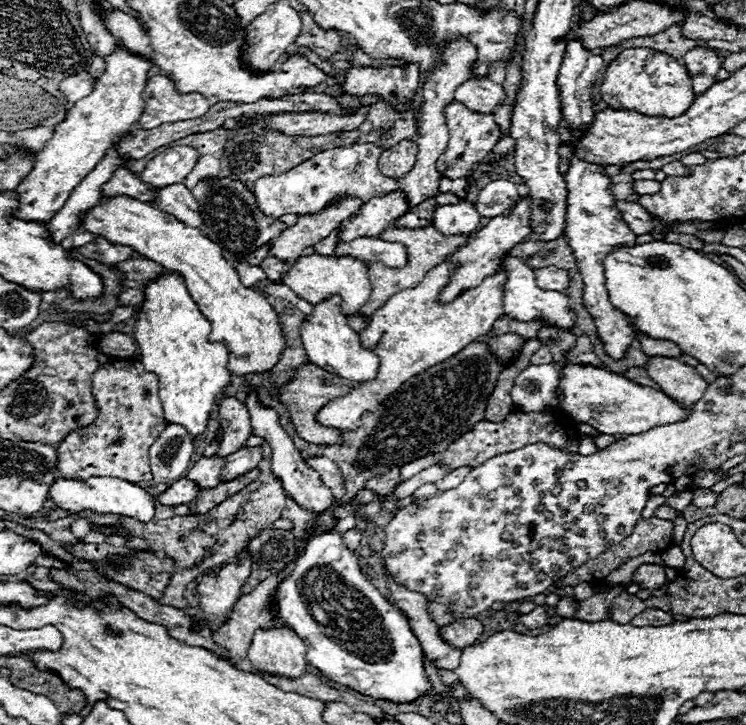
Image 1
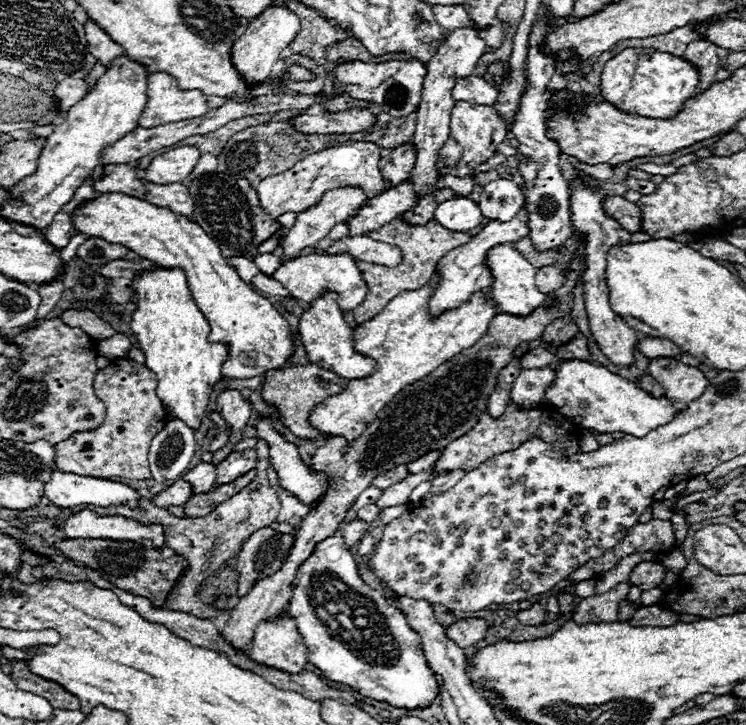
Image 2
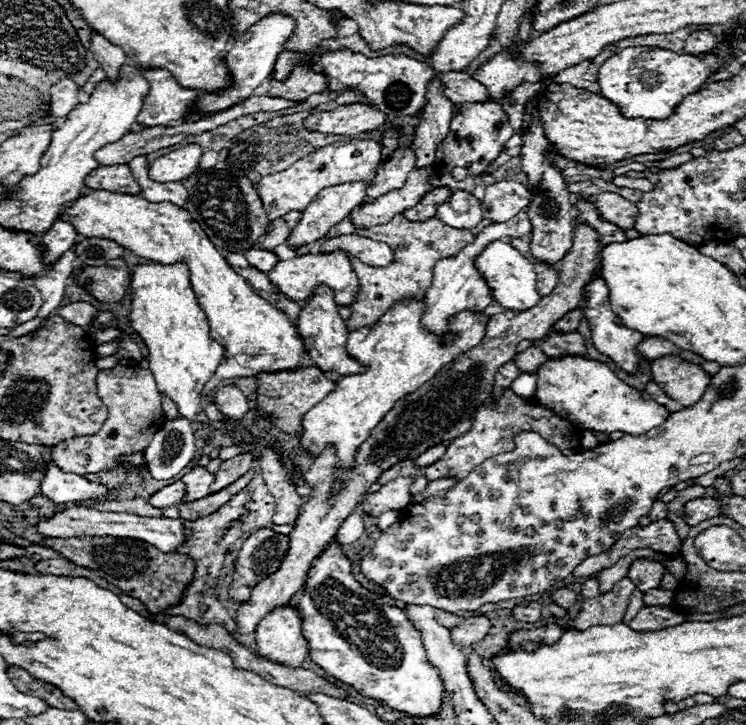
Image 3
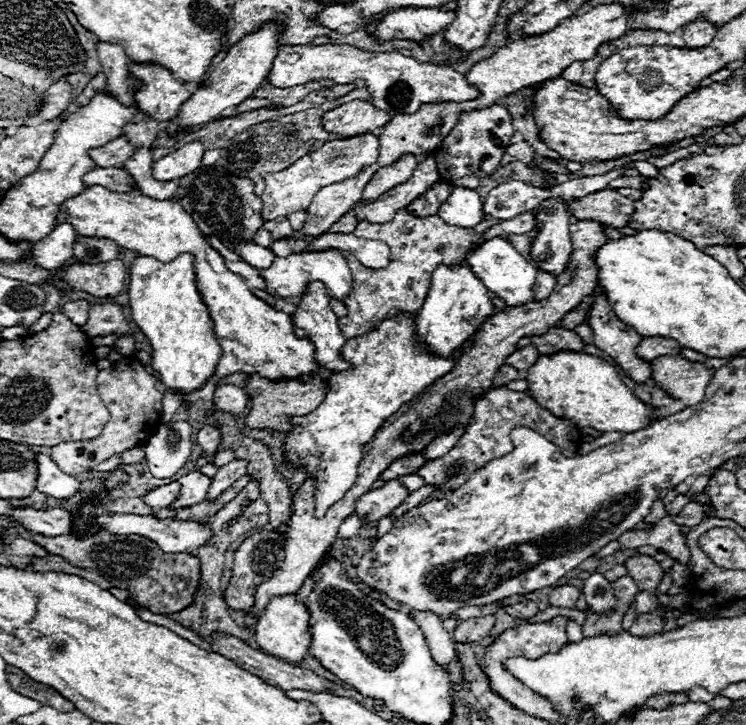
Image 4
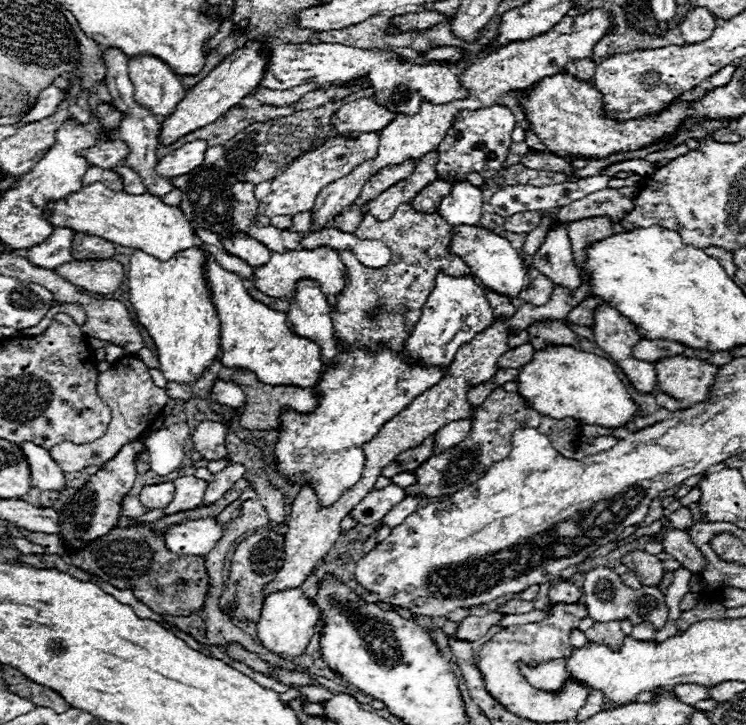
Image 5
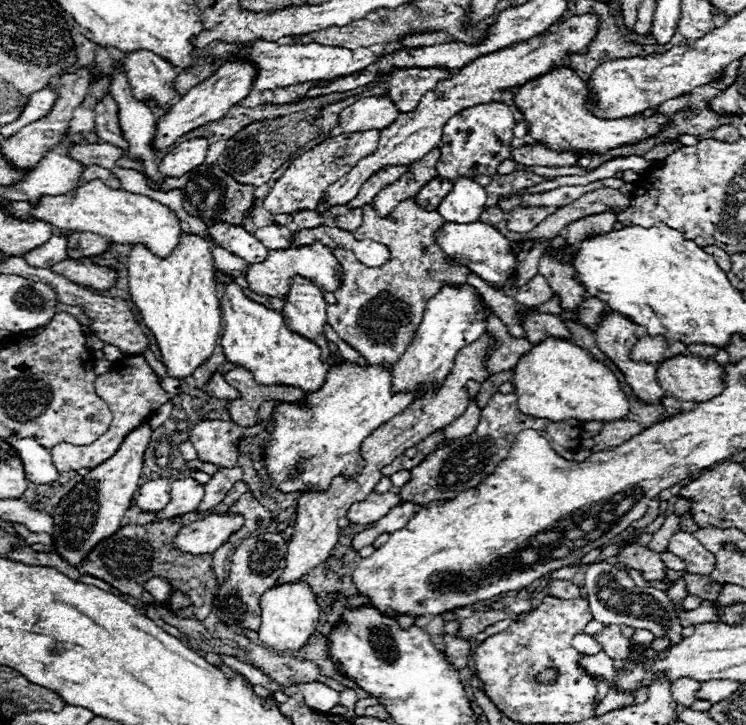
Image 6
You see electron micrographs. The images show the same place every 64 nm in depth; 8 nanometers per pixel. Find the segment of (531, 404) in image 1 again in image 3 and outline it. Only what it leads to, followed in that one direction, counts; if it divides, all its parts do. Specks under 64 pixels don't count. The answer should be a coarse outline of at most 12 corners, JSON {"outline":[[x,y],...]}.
{"outline":[[520,374],[510,390],[534,400],[536,376]]}

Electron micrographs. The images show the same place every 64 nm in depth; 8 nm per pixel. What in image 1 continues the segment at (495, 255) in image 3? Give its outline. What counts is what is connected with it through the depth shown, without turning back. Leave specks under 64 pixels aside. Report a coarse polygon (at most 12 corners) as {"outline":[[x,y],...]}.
{"outline":[[508,252],[504,312],[574,328],[568,296],[540,290],[534,270]]}

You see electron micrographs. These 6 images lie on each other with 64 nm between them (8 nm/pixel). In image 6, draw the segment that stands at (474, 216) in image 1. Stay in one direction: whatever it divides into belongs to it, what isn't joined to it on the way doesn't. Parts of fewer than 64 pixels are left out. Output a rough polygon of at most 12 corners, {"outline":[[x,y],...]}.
{"outline":[[454,180],[436,210],[446,222],[480,220],[486,190],[476,180]]}

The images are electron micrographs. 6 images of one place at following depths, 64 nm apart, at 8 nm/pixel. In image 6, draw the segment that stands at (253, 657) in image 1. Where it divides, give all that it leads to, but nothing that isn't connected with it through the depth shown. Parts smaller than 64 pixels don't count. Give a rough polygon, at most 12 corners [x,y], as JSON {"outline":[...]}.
{"outline":[[308,582],[262,596],[260,640],[300,650],[322,608]]}

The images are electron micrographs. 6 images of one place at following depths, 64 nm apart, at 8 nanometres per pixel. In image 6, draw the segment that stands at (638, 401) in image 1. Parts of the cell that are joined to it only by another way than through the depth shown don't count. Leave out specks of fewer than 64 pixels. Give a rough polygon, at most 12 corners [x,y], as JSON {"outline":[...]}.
{"outline":[[548,338],[518,360],[520,412],[552,422],[624,418],[610,368]]}

